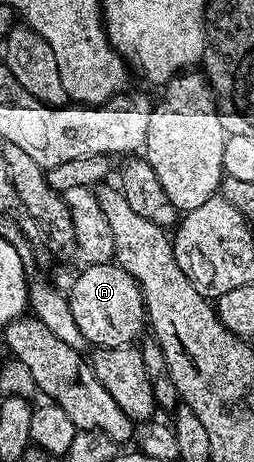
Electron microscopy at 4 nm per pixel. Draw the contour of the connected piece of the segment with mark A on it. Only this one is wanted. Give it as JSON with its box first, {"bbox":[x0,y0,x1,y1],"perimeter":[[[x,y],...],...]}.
{"bbox":[67,262,146,348],"perimeter":[[[103,262],[83,267],[79,271],[72,290],[67,291],[70,312],[74,312],[74,320],[82,336],[86,336],[89,347],[118,348],[133,345],[136,337],[146,330],[146,311],[144,309],[144,293],[140,286],[118,264]]]}

